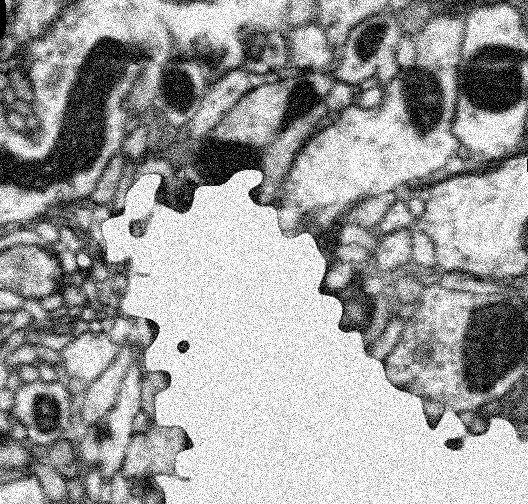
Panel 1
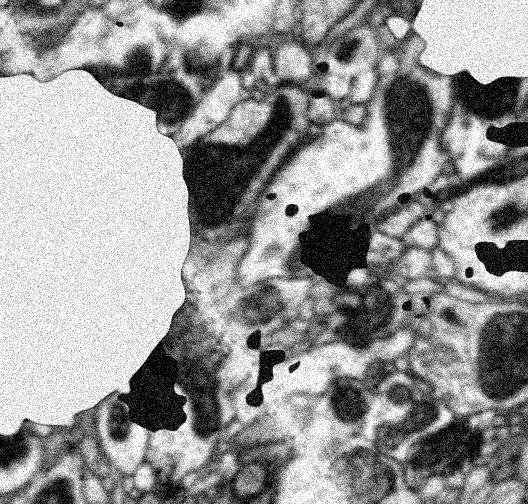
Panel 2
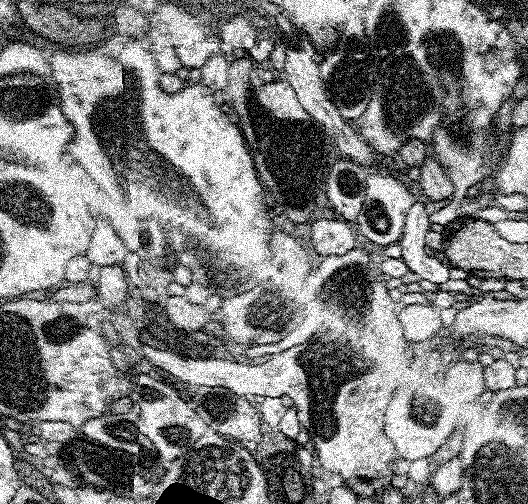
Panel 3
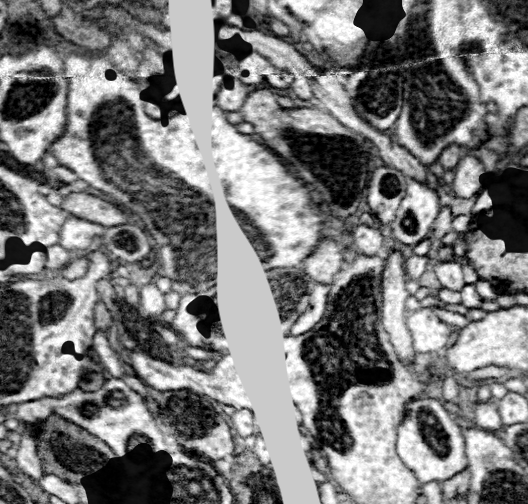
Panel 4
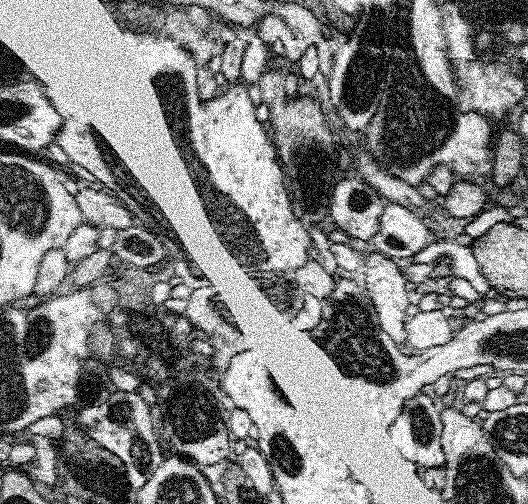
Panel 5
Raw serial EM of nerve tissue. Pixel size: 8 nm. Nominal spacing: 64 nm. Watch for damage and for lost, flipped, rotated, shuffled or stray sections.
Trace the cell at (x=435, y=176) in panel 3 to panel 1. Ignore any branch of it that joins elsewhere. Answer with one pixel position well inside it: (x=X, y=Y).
(x=105, y=191)

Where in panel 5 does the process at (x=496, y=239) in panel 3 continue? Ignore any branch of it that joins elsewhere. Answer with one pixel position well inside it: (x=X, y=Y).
(x=513, y=260)

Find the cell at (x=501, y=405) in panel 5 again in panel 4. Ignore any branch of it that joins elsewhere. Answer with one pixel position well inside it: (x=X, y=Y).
(x=516, y=408)

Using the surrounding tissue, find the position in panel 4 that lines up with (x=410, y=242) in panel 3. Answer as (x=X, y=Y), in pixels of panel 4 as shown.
(x=434, y=242)

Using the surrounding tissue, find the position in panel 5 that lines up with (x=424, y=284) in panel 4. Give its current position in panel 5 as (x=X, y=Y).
(x=428, y=293)

